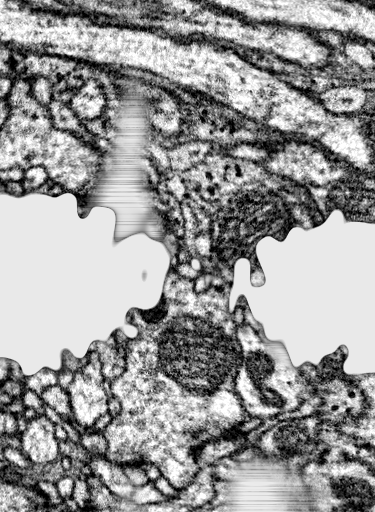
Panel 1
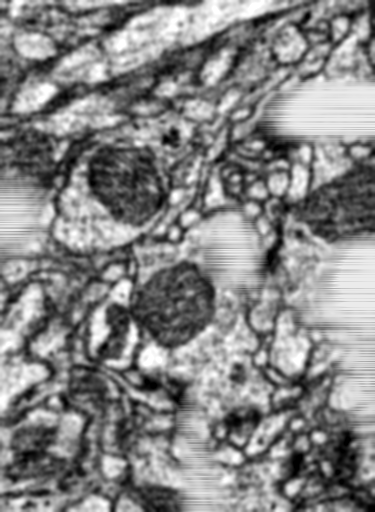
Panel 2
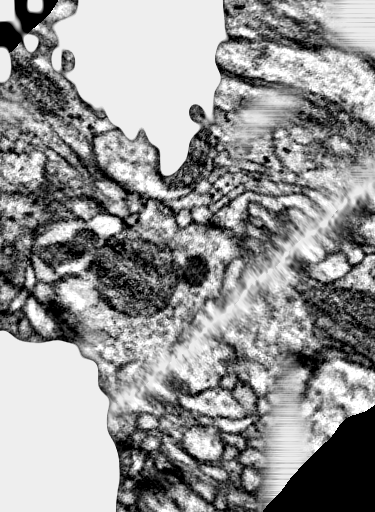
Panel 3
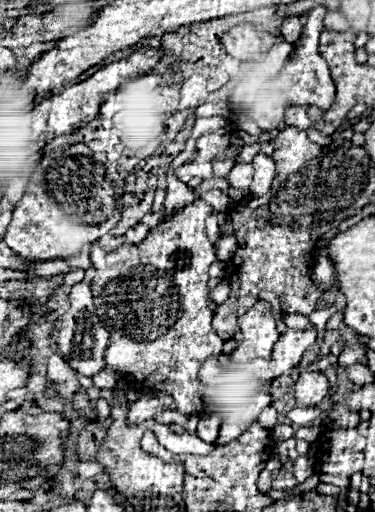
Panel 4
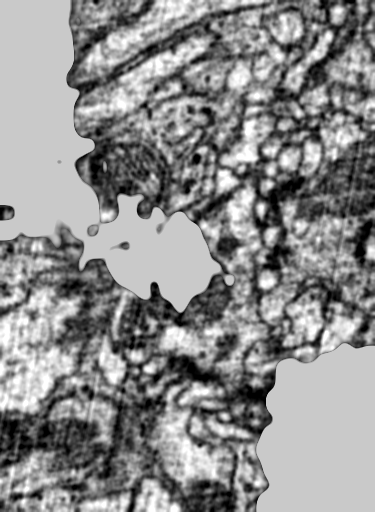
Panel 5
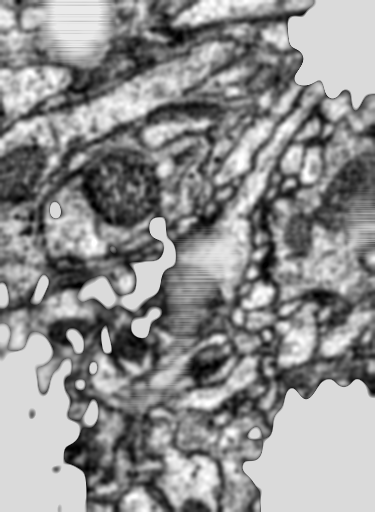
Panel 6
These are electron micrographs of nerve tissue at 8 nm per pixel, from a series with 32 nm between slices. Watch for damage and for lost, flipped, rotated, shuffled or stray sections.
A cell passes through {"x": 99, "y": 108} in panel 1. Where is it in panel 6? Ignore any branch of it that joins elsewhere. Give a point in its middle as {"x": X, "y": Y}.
{"x": 282, "y": 37}

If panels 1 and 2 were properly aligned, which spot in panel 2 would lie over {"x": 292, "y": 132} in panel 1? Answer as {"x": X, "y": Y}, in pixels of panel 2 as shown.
{"x": 85, "y": 85}

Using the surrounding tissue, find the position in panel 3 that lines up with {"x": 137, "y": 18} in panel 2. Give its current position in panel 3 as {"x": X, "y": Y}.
{"x": 329, "y": 50}

